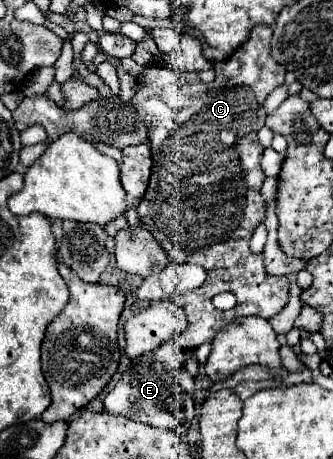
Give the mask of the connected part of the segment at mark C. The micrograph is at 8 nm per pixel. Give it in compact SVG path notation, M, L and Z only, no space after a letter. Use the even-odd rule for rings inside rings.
M254 27L250 32L250 39L230 59L212 63L216 69L216 79L212 83L202 83L198 73L176 73L168 67L148 65L144 75L138 79L140 89L132 99L132 107L148 127L148 141L154 161L150 185L136 207L138 219L168 253L168 261L198 263L208 271L208 277L200 289L188 291L178 298L176 295L170 297L188 315L188 329L178 337L182 351L192 351L202 343L212 341L224 325L232 323L238 317L254 315L270 319L288 303L288 277L268 275L264 267L264 255L254 255L250 251L250 237L254 229L264 221L264 201L260 195L262 183L266 179L260 167L264 147L260 145L256 135L258 129L264 127L266 119L264 101L272 93L272 89L284 83L286 73L284 67L280 67L280 63L276 63L270 55L270 39L270 27ZM224 291L236 295L238 303L234 309L220 311L212 305L212 299Z

